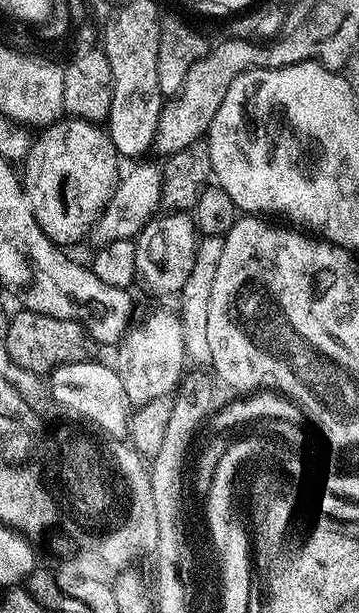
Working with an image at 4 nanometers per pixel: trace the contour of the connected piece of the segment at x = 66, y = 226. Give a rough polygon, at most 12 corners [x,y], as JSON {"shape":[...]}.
{"shape":[[41,128],[20,178],[59,245],[91,234],[118,185],[109,130]]}

